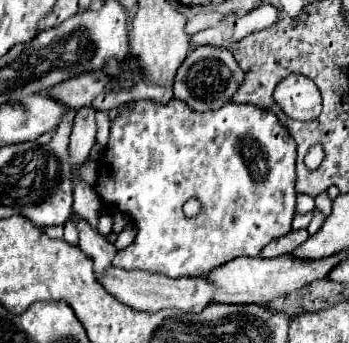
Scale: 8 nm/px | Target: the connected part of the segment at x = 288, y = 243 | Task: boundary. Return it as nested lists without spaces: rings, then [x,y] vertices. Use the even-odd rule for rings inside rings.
[[[292,230],[288,232],[286,236],[280,236],[278,240],[270,242],[264,250],[262,250],[262,258],[276,258],[276,256],[286,256],[290,254],[296,246],[300,246],[304,240],[308,238],[308,232],[306,230]]]

